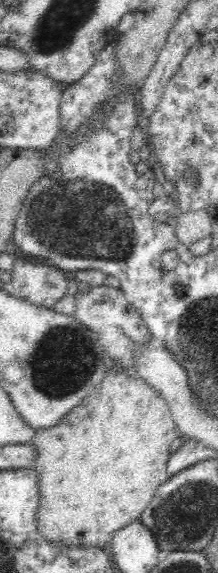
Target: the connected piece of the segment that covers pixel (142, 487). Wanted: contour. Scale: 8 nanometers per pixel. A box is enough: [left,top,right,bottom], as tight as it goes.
[28,370,179,549]

